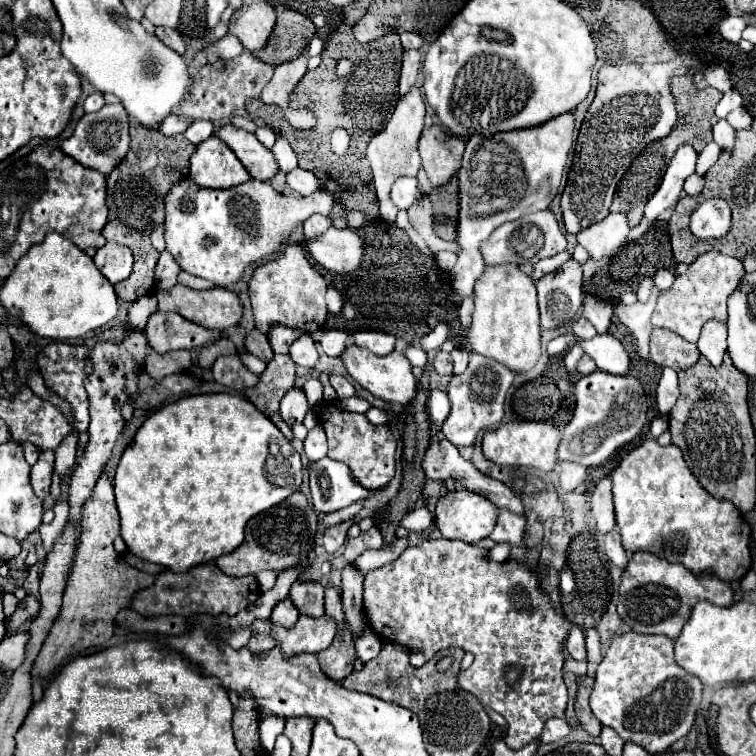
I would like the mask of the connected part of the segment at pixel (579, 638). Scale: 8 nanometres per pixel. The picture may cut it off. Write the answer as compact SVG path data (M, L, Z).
M572 627L568 641L566 641L566 651L572 659L584 661L586 659L586 647L584 647L584 633L580 627Z

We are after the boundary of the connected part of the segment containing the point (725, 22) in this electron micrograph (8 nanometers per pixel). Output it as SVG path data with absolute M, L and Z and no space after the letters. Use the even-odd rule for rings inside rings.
M726 17L720 23L720 35L730 43L738 43L742 39L744 27L746 27L746 21L742 17Z

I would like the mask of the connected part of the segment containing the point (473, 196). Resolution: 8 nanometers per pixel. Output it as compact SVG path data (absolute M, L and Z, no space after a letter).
M564 113L556 119L550 119L540 127L498 133L492 137L482 135L470 137L464 151L462 167L458 171L460 179L458 245L462 247L462 251L458 253L458 263L450 273L452 285L462 297L466 297L474 289L476 279L486 269L478 249L480 243L488 239L488 235L502 223L520 219L534 211L548 209L558 191L572 143L574 143L572 113Z

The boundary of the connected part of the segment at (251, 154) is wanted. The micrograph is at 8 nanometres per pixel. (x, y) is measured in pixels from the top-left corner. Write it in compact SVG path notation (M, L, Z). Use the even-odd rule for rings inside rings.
M224 125L214 131L242 161L248 173L258 181L270 181L278 173L278 163L270 149L266 149L254 133L236 129L234 125Z

